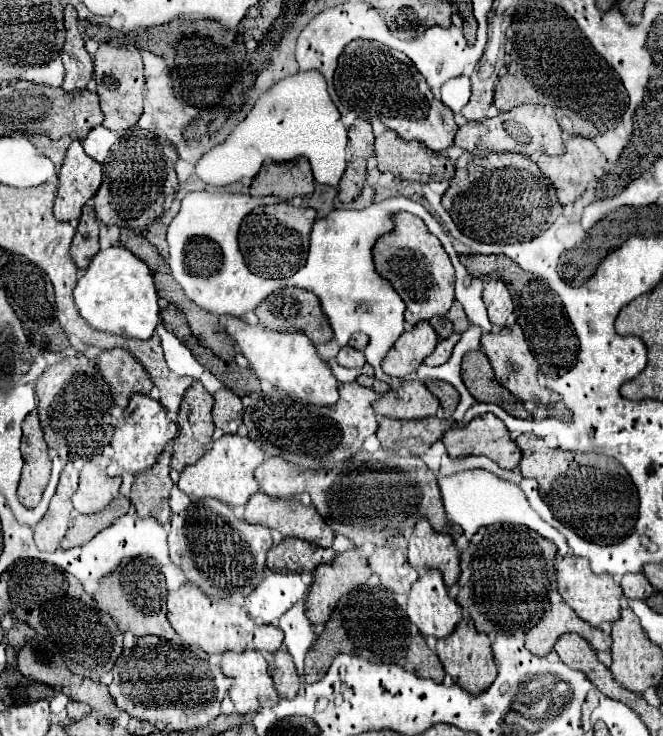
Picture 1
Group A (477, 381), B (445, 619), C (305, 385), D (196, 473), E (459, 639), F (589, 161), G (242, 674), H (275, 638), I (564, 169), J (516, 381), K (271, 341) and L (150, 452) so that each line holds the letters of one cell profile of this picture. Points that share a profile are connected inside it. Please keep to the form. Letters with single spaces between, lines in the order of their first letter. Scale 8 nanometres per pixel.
A
B
C K
D
E
F I
G
H
J
L

